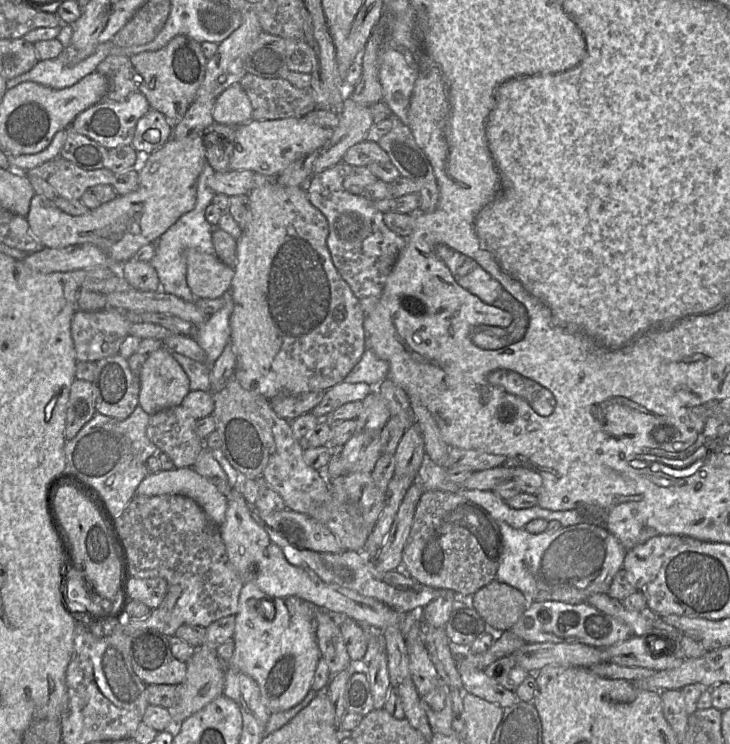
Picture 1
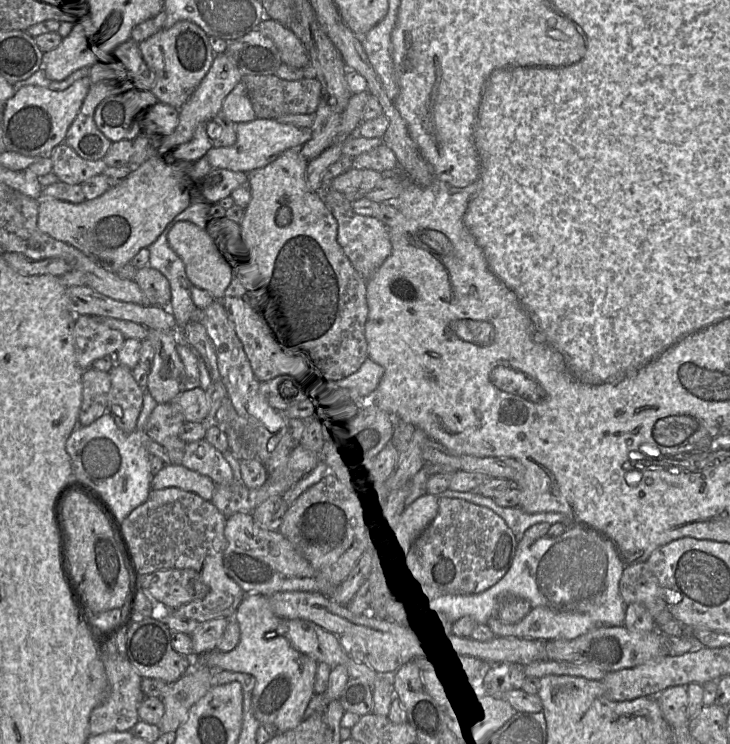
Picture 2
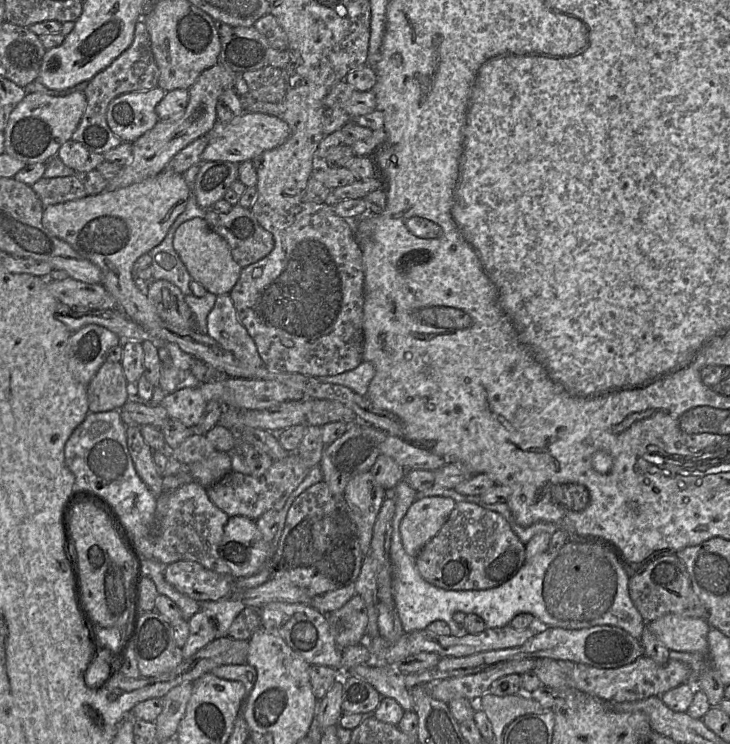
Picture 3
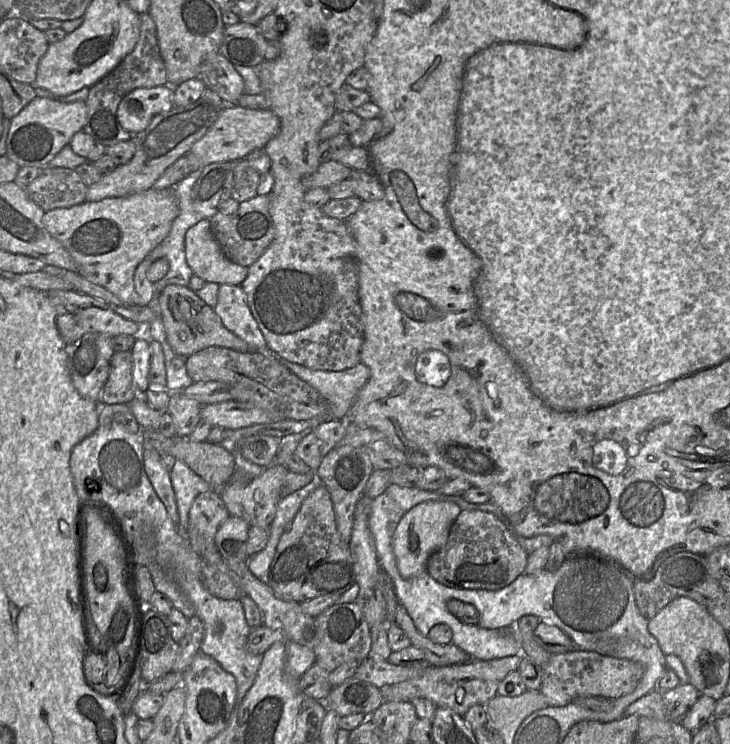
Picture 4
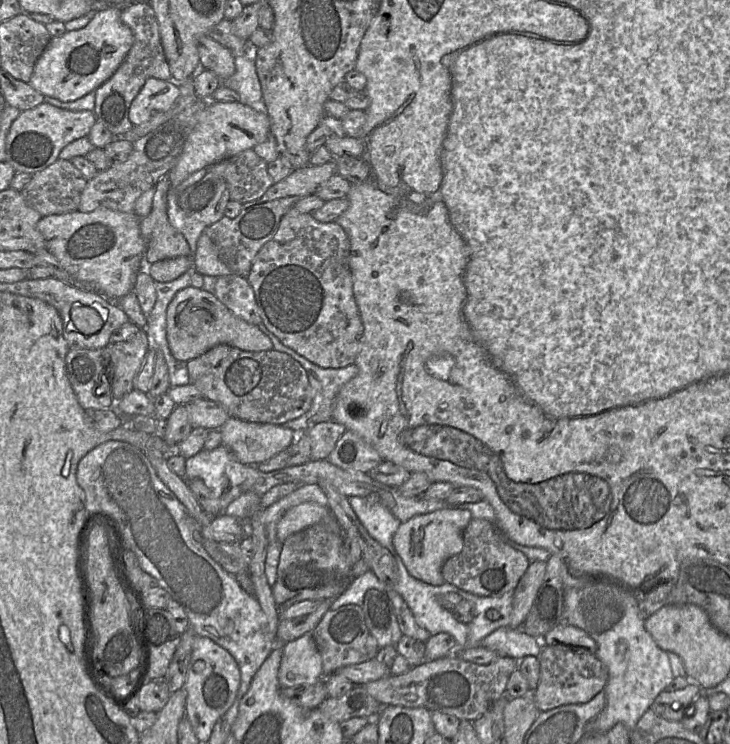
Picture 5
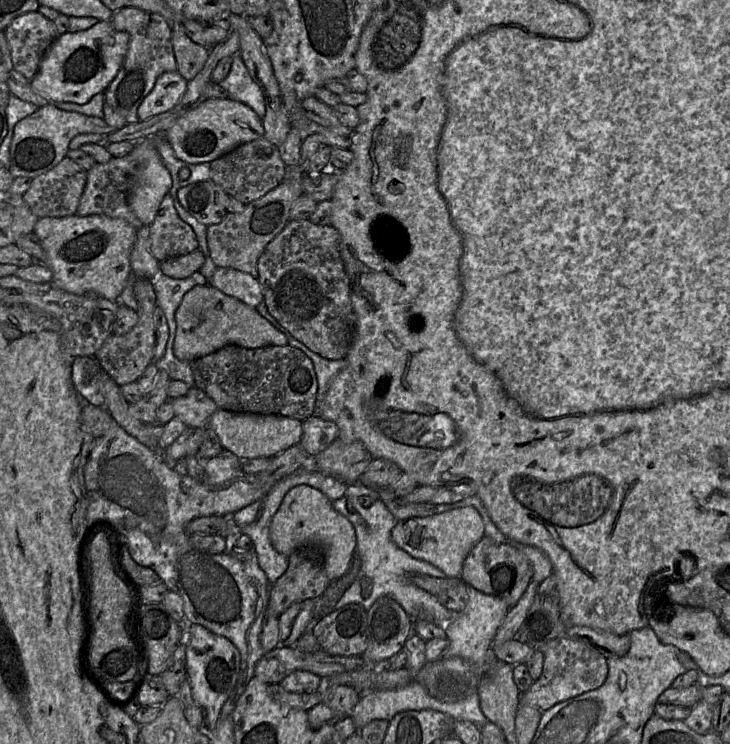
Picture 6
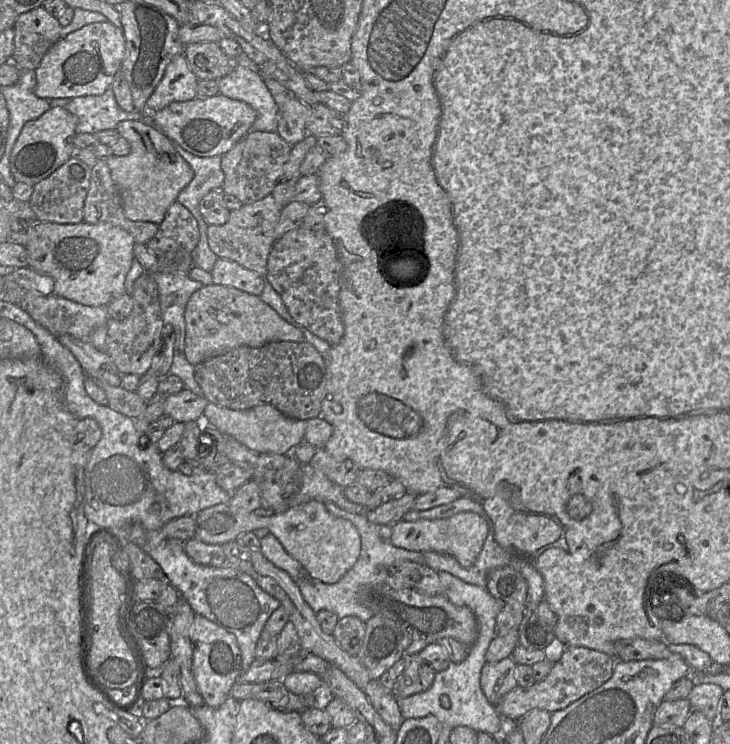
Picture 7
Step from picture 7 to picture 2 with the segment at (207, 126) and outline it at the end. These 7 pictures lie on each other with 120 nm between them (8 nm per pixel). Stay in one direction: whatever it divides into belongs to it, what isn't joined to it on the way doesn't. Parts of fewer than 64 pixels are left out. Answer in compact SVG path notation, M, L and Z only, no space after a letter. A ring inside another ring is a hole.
M255 118L252 121L236 125L236 142L232 146L211 147L206 151L206 154L211 164L248 173L266 166L290 148L301 147L310 137L311 129L303 129L276 119Z

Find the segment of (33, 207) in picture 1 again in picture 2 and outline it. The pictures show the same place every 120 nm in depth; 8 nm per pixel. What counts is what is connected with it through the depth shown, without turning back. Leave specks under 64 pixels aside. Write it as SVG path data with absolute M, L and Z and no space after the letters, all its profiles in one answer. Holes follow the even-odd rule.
M166 158L146 163L133 170L118 186L109 188L103 195L73 204L52 197L38 200L38 228L52 238L65 242L82 251L87 257L107 271L116 273L130 263L143 248L154 243L165 228L192 205L192 161Z

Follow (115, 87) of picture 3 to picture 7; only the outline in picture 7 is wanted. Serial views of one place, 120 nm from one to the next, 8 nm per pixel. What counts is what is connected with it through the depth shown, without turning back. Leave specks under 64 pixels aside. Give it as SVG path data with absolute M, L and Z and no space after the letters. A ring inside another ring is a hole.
M122 2L113 5L120 15L126 52L120 70L128 82L134 110L145 112L148 98L162 79L166 67L183 52L179 41L179 23L163 11L148 5L135 2Z

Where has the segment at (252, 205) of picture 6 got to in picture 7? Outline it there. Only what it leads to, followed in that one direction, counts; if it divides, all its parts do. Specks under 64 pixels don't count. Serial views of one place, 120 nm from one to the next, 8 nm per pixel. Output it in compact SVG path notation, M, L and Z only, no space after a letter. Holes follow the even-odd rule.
M270 193L251 204L244 204L240 209L230 211L227 222L223 225L208 225L207 237L210 249L218 258L238 263L254 271L265 279L267 260L275 243L275 228L283 207Z

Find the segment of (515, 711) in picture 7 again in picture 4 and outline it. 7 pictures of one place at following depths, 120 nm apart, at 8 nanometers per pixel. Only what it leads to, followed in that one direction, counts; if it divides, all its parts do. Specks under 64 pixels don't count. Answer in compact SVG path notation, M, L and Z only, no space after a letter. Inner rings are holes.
M578 648L552 654L547 665L540 669L542 682L539 692L544 695L550 707L569 705L579 697L621 697L633 692L644 674L644 666L641 663Z

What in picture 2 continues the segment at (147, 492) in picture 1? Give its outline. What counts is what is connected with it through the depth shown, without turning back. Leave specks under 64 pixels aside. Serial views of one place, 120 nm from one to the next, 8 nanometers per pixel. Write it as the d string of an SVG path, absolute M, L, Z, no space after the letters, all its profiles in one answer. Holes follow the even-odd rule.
M170 464L152 476L151 488L161 490L176 487L192 492L204 500L211 501L216 484L207 476L190 470L183 465Z

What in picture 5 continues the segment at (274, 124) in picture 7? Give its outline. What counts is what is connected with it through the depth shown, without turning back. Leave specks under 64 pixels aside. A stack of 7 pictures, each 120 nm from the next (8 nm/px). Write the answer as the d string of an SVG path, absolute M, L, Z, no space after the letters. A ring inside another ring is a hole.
M244 56L234 57L235 72L221 84L238 93L239 102L265 111L255 62Z

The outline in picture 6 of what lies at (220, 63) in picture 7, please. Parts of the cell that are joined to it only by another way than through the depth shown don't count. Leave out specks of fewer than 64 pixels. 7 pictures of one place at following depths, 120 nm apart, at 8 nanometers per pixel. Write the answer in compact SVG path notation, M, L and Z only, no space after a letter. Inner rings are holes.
M171 24L171 42L177 65L176 71L185 80L190 81L203 68L209 55L209 48L194 43L178 24Z

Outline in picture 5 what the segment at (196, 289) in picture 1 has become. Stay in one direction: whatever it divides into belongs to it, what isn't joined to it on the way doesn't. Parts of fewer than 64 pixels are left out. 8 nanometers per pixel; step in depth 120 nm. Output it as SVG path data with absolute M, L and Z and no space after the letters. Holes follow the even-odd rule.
M205 231L197 241L196 251L193 254L193 267L195 271L203 276L220 277L234 274L232 270L221 261L215 245Z

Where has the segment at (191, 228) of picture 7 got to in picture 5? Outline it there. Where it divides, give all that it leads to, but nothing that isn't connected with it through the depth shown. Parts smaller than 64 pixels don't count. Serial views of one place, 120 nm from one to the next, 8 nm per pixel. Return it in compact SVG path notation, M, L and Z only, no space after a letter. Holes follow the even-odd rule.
M166 174L155 186L152 207L156 216L156 226L146 248L146 266L164 259L189 256L191 253L189 244L183 234L169 223L167 215L169 190L170 180L168 174Z

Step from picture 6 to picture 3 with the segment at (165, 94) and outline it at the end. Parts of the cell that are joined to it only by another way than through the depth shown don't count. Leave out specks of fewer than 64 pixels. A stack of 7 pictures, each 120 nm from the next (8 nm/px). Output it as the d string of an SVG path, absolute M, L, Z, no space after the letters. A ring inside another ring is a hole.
M155 87L117 96L106 111L109 128L122 142L134 142L159 122L155 107L165 93Z

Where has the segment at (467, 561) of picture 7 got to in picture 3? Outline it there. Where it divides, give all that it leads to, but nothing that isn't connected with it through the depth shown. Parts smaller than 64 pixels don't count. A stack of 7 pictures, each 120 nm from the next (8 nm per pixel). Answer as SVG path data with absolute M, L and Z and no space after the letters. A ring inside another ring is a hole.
M429 496L416 499L400 524L405 552L415 558L447 521L456 501L449 497Z

